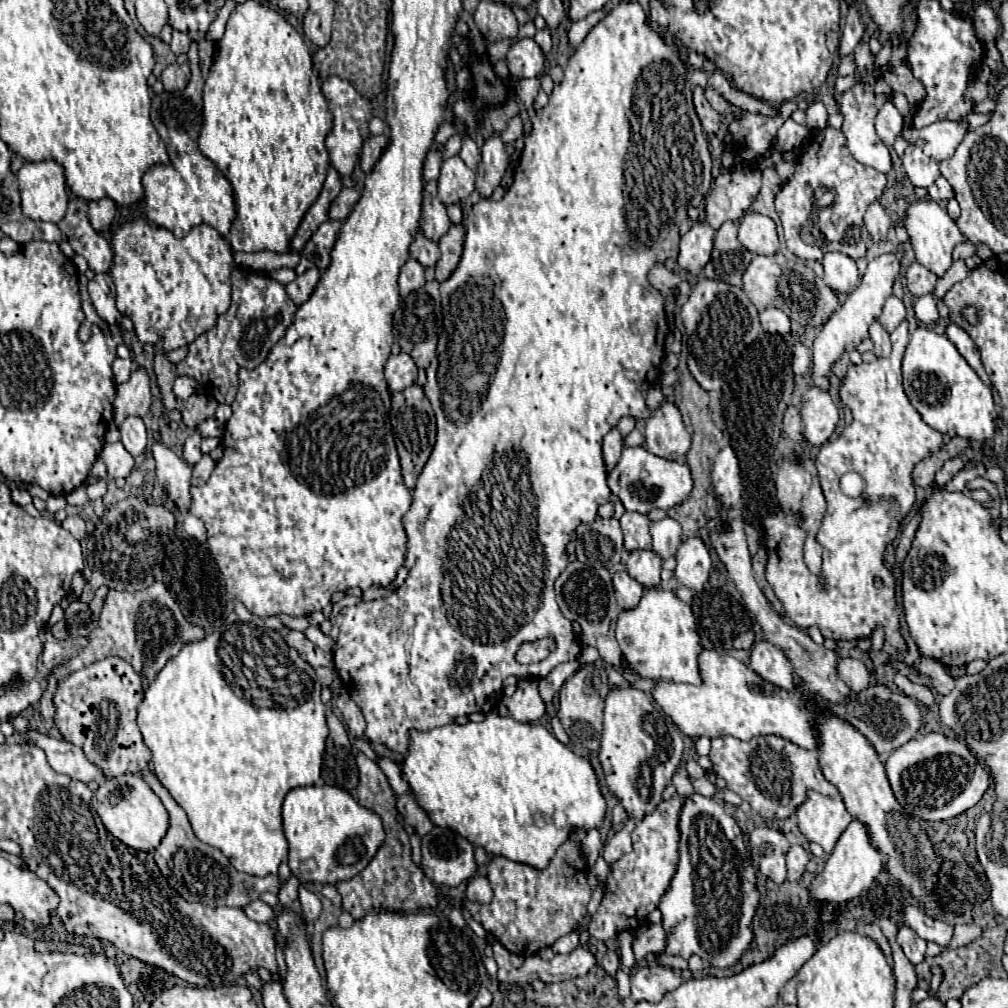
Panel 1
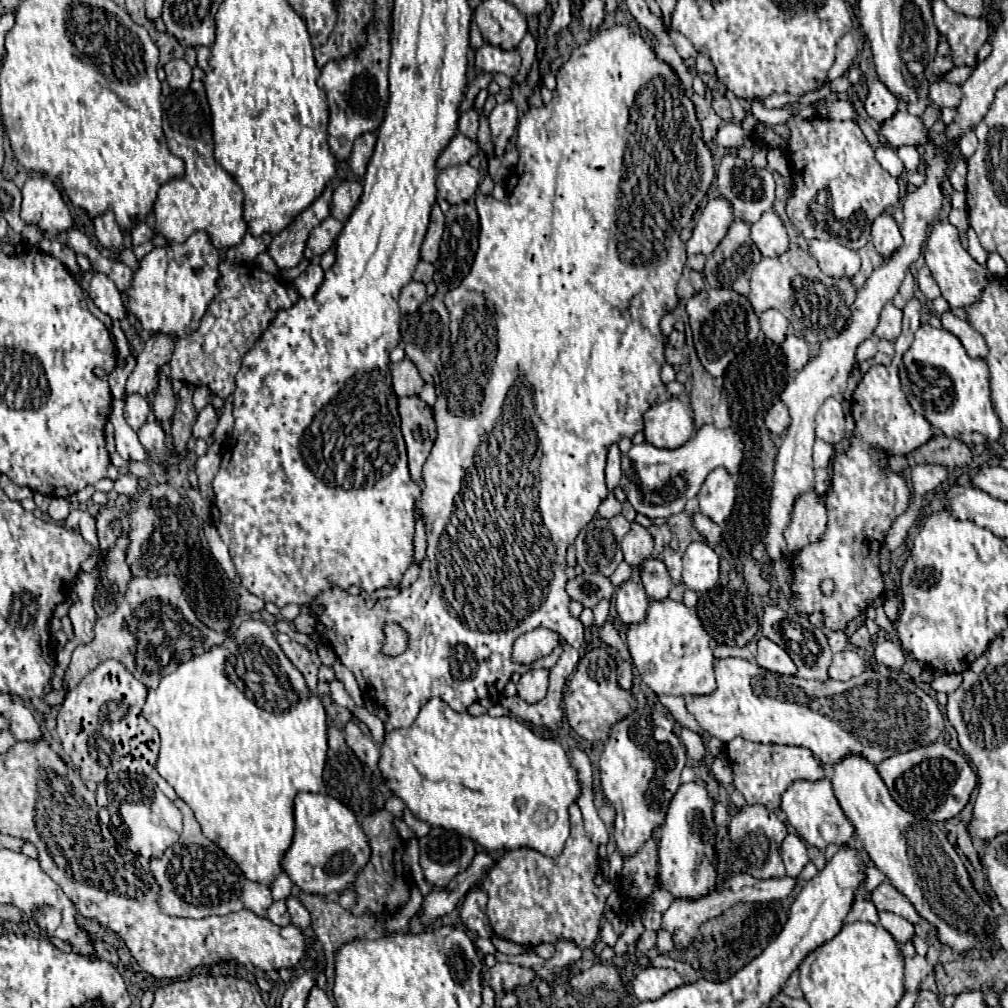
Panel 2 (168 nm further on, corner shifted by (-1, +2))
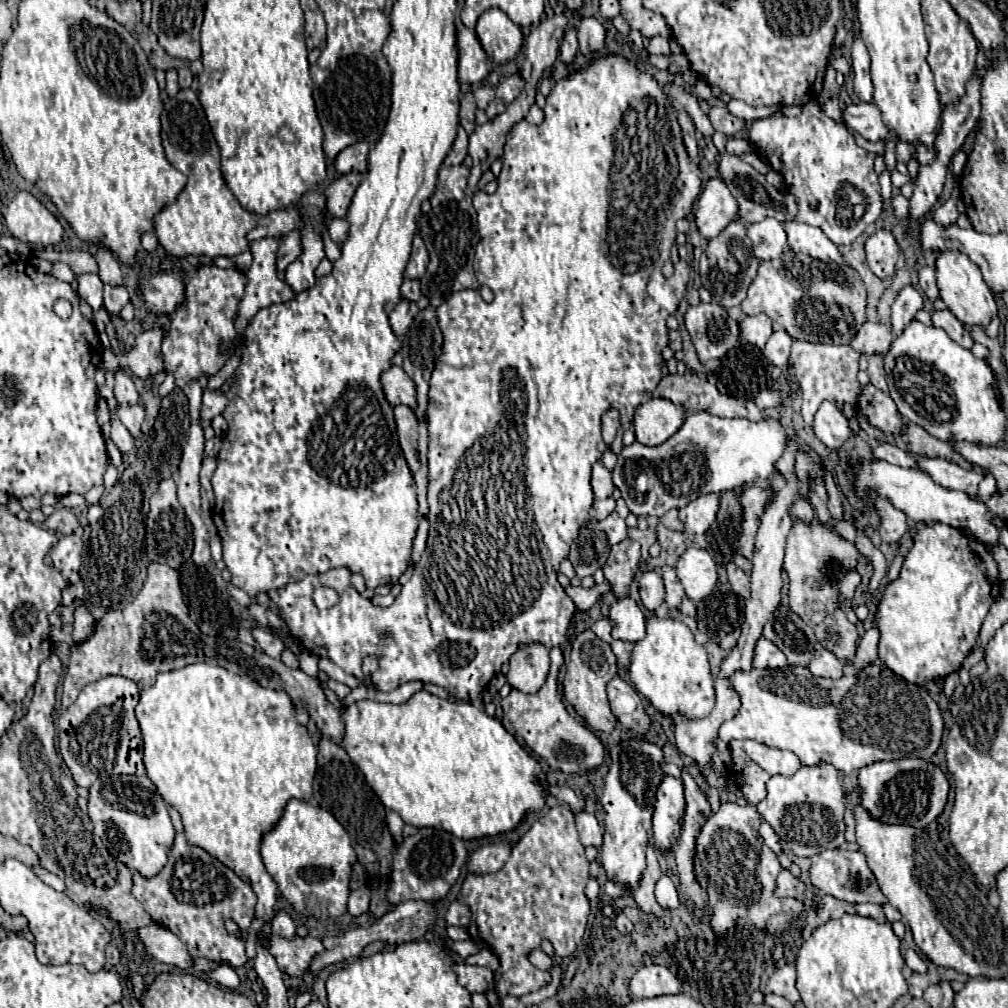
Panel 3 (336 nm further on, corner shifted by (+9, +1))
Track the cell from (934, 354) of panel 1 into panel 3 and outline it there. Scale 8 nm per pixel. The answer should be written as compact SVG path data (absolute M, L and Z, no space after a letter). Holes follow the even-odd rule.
M913 320L901 336L897 336L891 342L889 352L885 354L885 372L887 372L887 384L891 398L897 404L897 410L901 416L905 416L909 422L925 428L931 436L955 442L955 440L969 440L975 444L995 446L1007 428L1007 412L1001 406L1001 392L997 386L997 378L987 364L987 360L975 358L971 350L959 346L953 342L945 330L935 326L925 326L917 320Z

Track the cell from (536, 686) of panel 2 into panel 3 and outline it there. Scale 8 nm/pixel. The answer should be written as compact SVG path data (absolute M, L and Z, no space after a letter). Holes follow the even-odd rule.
M531 642L529 646L519 646L517 652L509 658L507 682L527 694L537 692L549 672L549 648L539 642Z

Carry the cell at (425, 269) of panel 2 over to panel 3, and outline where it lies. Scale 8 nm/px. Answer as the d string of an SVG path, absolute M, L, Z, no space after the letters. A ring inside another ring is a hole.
M405 280L403 286L401 286L401 298L411 300L411 302L417 302L419 296L421 296L419 282L417 282L417 280Z

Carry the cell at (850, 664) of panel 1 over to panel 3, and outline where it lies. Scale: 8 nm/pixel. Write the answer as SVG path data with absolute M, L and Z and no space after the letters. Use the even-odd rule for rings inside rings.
M817 650L813 654L813 662L809 662L809 670L813 676L841 678L843 676L843 662L829 650Z

